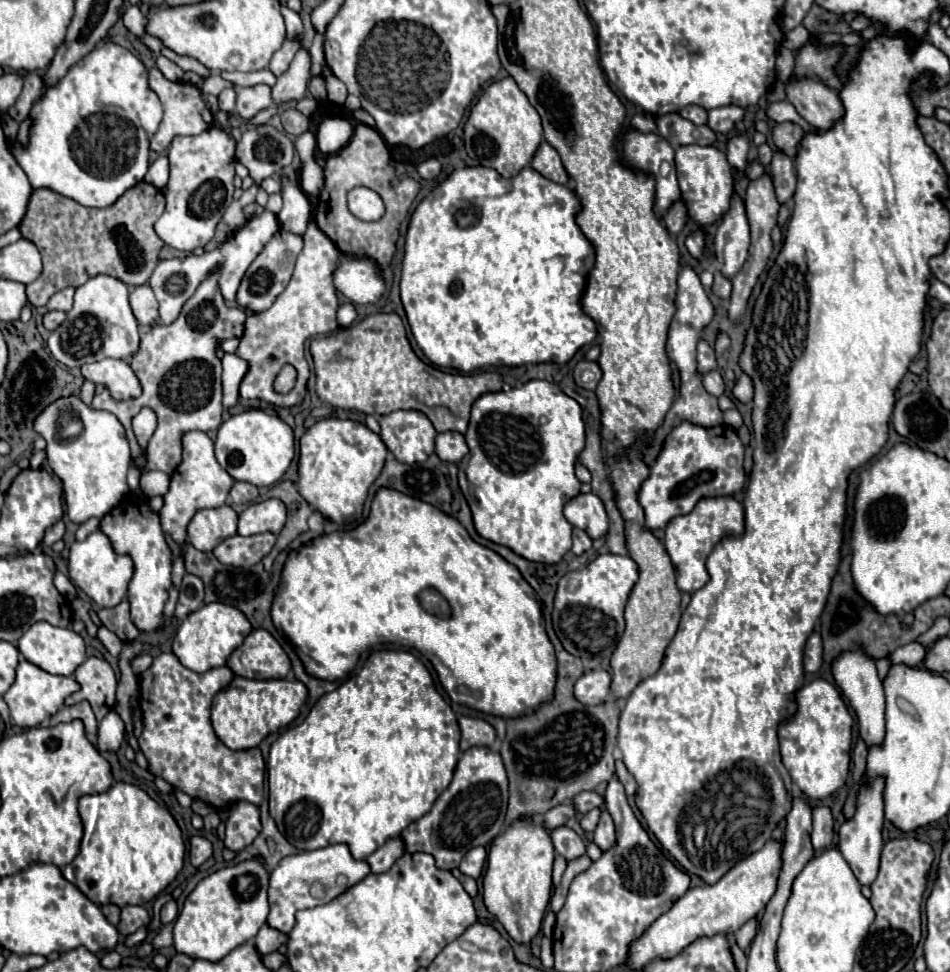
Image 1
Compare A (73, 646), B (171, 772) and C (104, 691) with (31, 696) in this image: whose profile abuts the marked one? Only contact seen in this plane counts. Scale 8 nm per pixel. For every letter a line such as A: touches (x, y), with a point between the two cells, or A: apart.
A: touches (44, 669)
B: apart
C: touches (73, 692)

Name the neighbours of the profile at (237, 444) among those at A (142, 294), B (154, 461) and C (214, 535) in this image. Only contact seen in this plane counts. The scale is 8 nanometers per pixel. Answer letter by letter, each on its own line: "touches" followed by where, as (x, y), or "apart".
A: apart
B: touches (219, 424)
C: apart

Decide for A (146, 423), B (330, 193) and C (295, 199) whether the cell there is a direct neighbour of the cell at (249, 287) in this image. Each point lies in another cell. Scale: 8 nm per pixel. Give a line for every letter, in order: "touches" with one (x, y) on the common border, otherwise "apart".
A: apart
B: apart
C: touches (290, 231)

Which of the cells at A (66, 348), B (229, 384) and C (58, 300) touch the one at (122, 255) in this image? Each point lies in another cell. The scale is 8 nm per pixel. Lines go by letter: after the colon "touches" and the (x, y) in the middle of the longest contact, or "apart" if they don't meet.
A: touches (106, 274)
B: apart
C: touches (57, 291)

